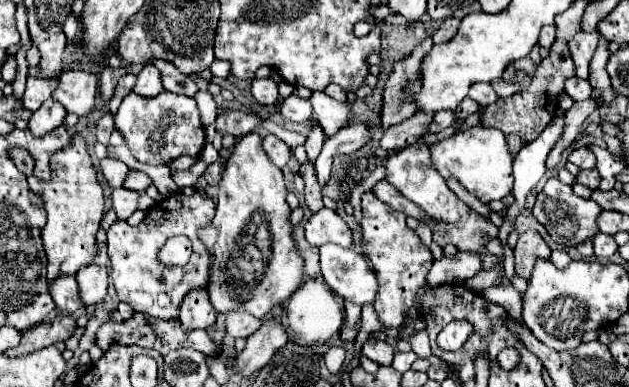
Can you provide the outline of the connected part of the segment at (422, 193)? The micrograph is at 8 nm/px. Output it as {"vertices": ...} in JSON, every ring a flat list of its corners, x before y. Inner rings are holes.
{"vertices":[[411,144,411,146,403,148,401,152,391,154,385,160,385,168,387,168,387,178,385,180,389,184,393,184,411,202,415,202,419,208,423,208,427,212,427,216,433,218,431,222,427,222,427,226,433,230,433,240,439,246,455,244,459,250,477,252,479,248,483,248,485,236,491,236,491,238,497,236,497,226,493,226,489,220,485,220,479,214,475,214,465,202,461,202,449,190,445,180,431,168,429,152,427,152,425,144,423,146]]}

